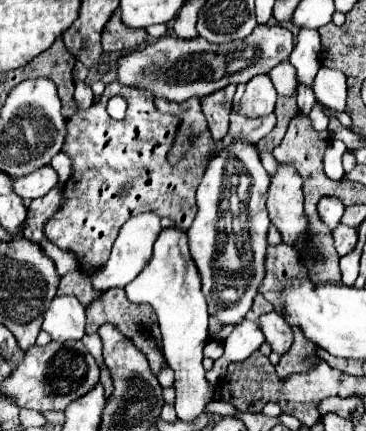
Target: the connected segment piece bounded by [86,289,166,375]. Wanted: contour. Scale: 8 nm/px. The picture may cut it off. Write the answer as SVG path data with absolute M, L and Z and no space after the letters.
M108 289L86 307L86 333L96 333L98 327L104 323L116 325L146 355L152 373L158 375L158 369L162 365L166 365L166 361L162 357L162 341L160 341L158 321L154 317L154 309L150 309L150 305L134 305L132 301L128 301L124 289Z

